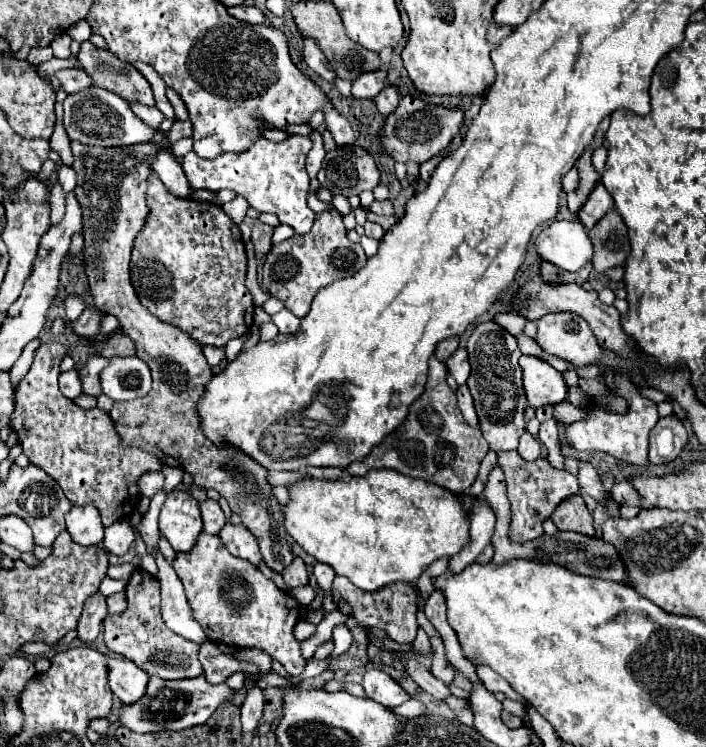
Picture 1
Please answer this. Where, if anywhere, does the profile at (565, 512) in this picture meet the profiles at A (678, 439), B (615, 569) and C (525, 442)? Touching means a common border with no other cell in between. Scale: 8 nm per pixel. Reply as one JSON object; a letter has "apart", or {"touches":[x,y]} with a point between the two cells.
{"A":"apart","B":{"touches":[577,532]},"C":"apart"}

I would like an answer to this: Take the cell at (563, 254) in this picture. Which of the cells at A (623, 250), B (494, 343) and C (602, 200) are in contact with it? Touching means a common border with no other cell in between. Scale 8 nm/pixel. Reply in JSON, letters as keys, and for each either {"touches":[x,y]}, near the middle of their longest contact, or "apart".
{"A":{"touches":[592,245]},"B":"apart","C":{"touches":[582,223]}}

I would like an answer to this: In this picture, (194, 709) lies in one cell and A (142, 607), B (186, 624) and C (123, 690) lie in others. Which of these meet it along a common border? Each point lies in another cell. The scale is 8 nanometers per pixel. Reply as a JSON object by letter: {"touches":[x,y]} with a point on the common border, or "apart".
{"A":{"touches":[176,679]},"B":"apart","C":{"touches":[141,697]}}

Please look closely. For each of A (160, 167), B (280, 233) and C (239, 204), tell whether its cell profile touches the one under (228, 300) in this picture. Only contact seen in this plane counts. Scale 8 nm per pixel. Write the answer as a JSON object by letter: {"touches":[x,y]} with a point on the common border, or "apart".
{"A":{"touches":[167,189]},"B":"apart","C":{"touches":[228,215]}}

